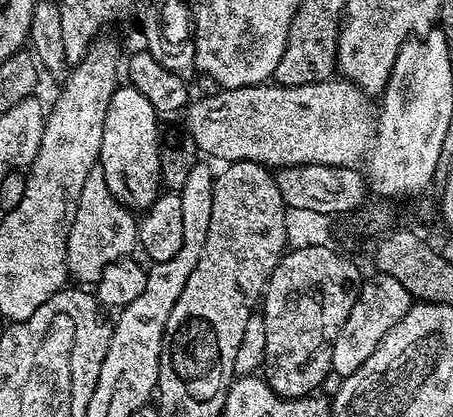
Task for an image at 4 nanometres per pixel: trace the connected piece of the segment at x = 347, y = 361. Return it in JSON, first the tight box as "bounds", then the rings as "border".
{"bounds":[331,274,411,378],"border":[[[378,274],[360,286],[353,308],[349,311],[349,316],[345,319],[340,334],[334,340],[331,367],[335,375],[338,374],[340,378],[348,377],[353,371],[357,371],[361,363],[365,363],[365,360],[373,355],[381,339],[408,313],[411,306],[408,297],[406,292],[400,290],[399,281],[393,279],[392,276]]]}

